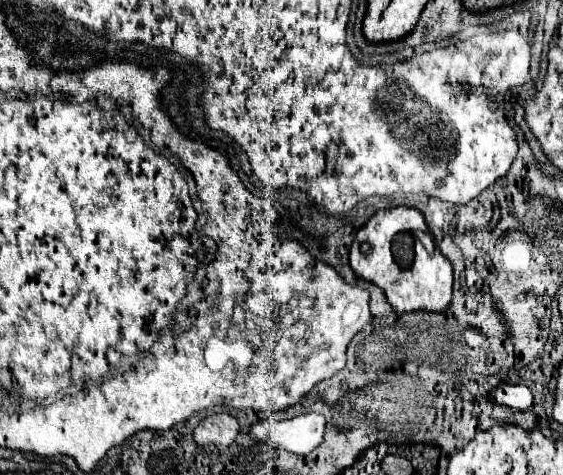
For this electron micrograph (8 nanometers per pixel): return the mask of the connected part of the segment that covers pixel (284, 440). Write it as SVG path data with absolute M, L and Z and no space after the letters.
M307 412L283 422L259 420L249 426L249 434L259 440L271 440L289 452L307 454L323 440L325 416L319 412Z

